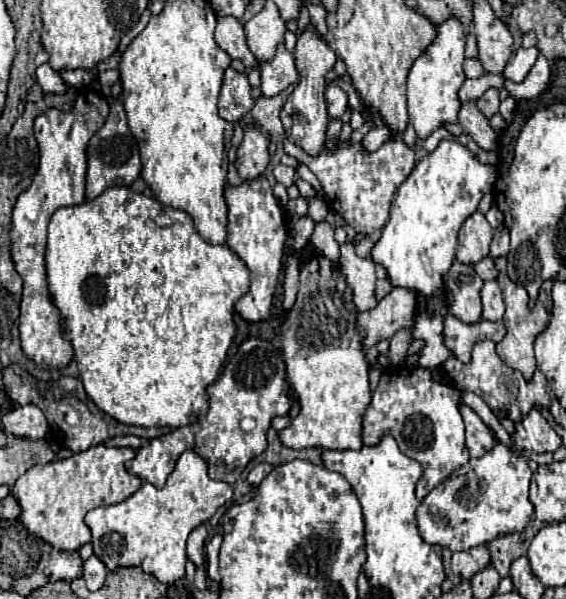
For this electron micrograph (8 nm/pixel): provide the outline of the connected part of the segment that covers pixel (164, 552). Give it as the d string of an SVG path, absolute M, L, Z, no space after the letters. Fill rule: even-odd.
M187 449L179 457L165 487L157 489L151 483L143 483L129 499L87 513L85 523L93 533L93 553L107 565L107 569L137 565L155 575L161 583L173 583L185 575L185 541L189 533L195 527L205 525L223 503L231 501L231 497L233 487L211 479L205 459L193 449Z

